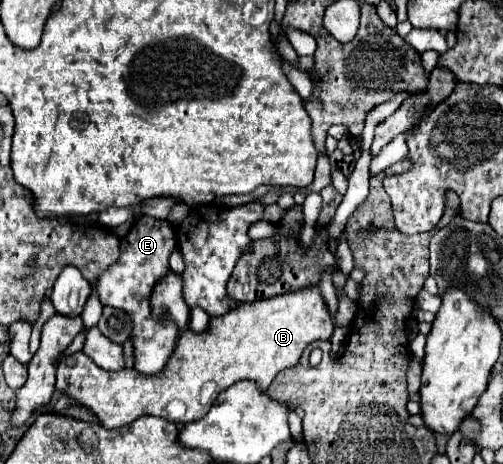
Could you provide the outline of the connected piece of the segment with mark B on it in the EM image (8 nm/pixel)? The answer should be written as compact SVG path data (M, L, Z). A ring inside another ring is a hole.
M316 286L316 290L282 294L268 302L238 304L228 314L212 318L208 332L184 332L168 366L156 376L136 374L134 368L106 372L96 368L84 352L76 352L58 362L56 390L86 406L108 430L128 426L140 416L159 416L186 424L204 418L216 396L240 380L252 380L262 392L268 390L274 376L294 366L308 344L330 340L332 332L332 316L324 308Z

